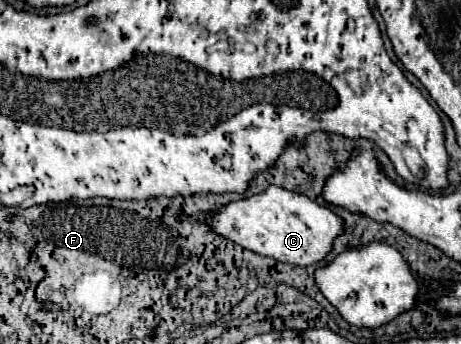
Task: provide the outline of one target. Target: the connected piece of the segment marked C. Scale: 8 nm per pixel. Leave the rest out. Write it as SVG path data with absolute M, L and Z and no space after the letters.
M271 185L265 193L229 203L219 213L211 215L207 223L215 233L221 233L253 253L297 267L309 267L325 259L333 249L333 241L345 231L345 221L329 207L277 185Z

